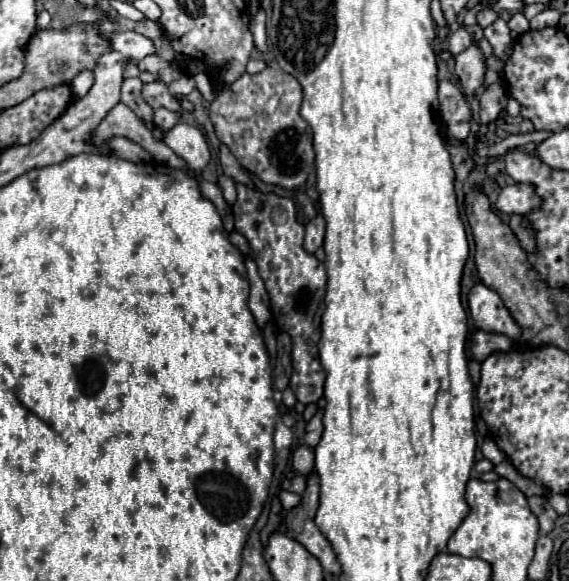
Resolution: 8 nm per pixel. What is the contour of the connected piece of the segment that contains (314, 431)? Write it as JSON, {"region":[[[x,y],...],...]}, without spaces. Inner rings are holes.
{"region":[[[318,410],[314,414],[314,418],[308,422],[306,426],[306,436],[304,436],[304,442],[306,446],[310,446],[312,450],[318,446],[320,438],[322,438],[322,432],[324,432],[324,424],[322,424],[322,410]]]}

